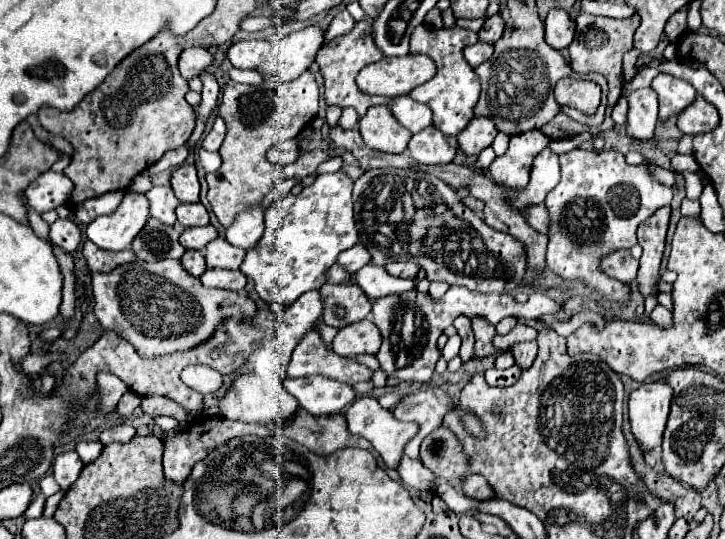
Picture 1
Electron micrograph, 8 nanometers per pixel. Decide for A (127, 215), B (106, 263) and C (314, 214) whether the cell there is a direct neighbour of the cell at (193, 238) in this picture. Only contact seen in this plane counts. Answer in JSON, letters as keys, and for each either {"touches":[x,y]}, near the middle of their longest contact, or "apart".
{"A":"apart","B":"apart","C":"apart"}

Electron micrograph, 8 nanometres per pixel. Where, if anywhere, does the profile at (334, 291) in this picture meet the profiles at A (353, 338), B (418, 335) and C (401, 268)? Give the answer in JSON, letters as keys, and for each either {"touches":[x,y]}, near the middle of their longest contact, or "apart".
{"A":{"touches":[353,322]},"B":{"touches":[370,308]},"C":"apart"}

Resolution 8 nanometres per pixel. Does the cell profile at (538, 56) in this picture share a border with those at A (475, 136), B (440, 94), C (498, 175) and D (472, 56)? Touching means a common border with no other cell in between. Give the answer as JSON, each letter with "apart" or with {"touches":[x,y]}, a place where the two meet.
{"A":{"touches":[491,119]},"B":{"touches":[480,90]},"C":{"touches":[525,131]},"D":{"touches":[487,58]}}

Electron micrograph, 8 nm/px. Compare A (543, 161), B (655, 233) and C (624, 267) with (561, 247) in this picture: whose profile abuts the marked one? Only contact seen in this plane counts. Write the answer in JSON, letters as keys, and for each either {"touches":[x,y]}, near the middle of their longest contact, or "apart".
{"A":{"touches":[558,181]},"B":{"touches":[647,218]},"C":{"touches":[606,273]}}

